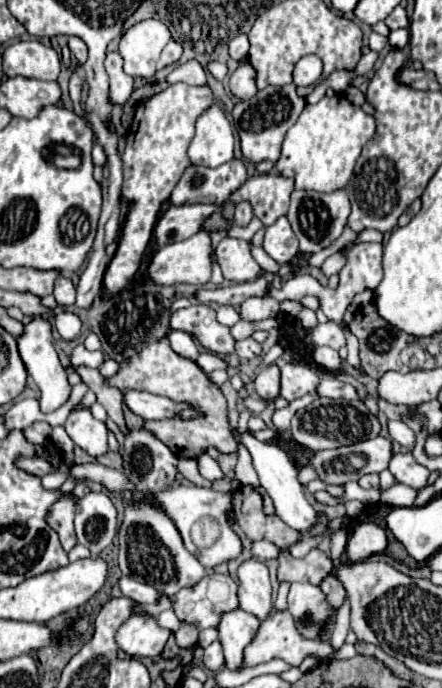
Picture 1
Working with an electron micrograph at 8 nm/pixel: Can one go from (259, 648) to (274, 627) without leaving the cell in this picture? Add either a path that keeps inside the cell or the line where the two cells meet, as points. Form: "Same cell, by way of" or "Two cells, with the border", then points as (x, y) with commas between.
Same cell, by way of (272, 641)

